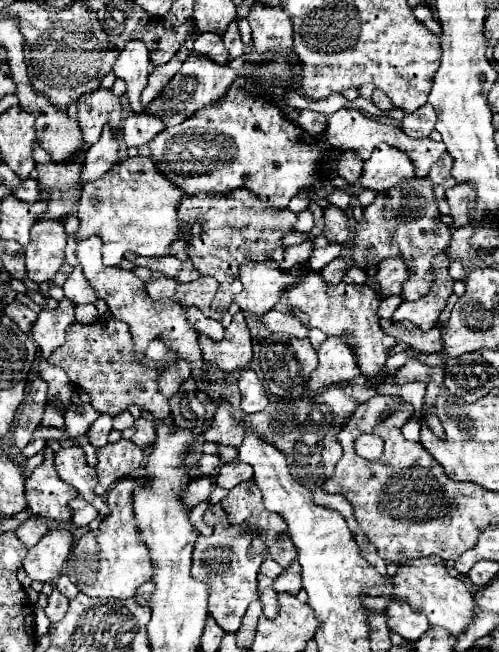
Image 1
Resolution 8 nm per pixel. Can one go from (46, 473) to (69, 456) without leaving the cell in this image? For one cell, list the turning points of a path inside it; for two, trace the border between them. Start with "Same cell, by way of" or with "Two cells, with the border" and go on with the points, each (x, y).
Two cells, with the border (56, 453), (56, 471), (62, 481), (69, 483), (76, 489), (77, 496)

